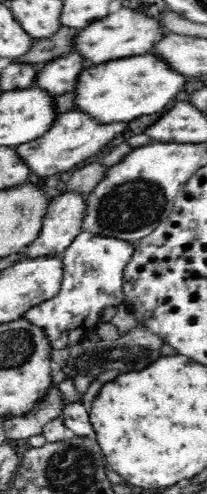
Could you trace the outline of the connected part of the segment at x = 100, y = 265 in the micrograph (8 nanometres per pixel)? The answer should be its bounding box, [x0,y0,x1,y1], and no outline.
[23,231,135,349]

